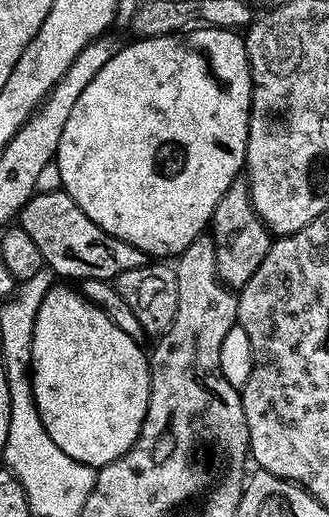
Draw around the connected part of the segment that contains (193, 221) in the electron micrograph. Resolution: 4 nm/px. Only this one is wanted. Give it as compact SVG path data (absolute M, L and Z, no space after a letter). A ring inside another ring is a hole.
M197 26L184 35L146 36L137 38L134 44L118 47L116 54L91 78L91 82L79 94L71 114L61 131L55 162L59 166L61 188L70 196L100 228L105 228L120 240L131 242L143 250L149 258L176 258L191 242L206 231L213 219L213 211L223 198L223 194L238 179L245 166L247 150L247 130L249 129L249 104L253 101L253 74L249 66L249 56L245 53L245 41L236 31L212 26Z

